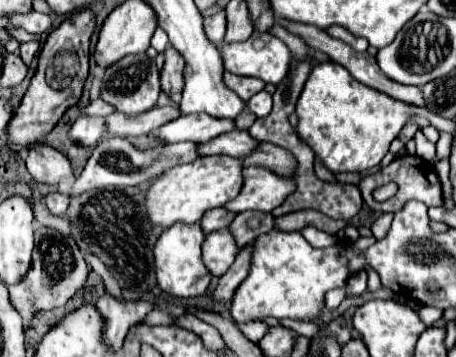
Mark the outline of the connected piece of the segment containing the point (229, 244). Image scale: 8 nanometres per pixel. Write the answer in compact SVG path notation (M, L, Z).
M229 229L209 233L203 243L203 263L215 277L223 275L231 267L237 253L239 247Z

